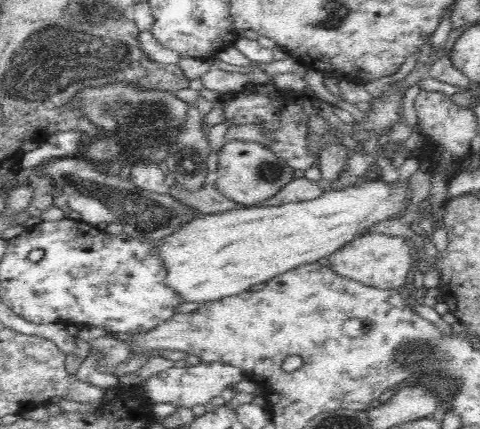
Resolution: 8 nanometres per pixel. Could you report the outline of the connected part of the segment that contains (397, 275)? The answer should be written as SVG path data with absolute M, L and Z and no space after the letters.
M381 233L365 234L331 254L328 257L328 267L347 280L354 280L371 287L399 290L401 286L407 285L409 271L415 260L412 254L414 251L408 247L408 243L401 236Z

